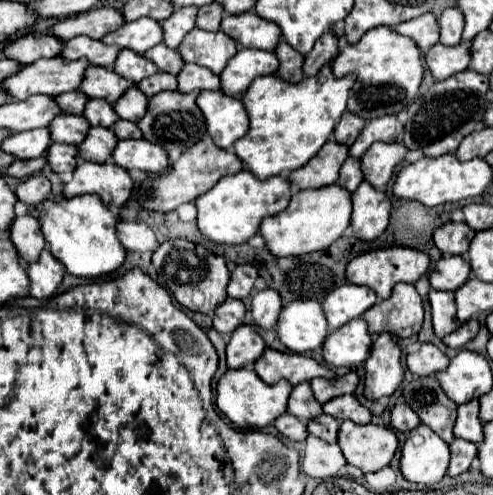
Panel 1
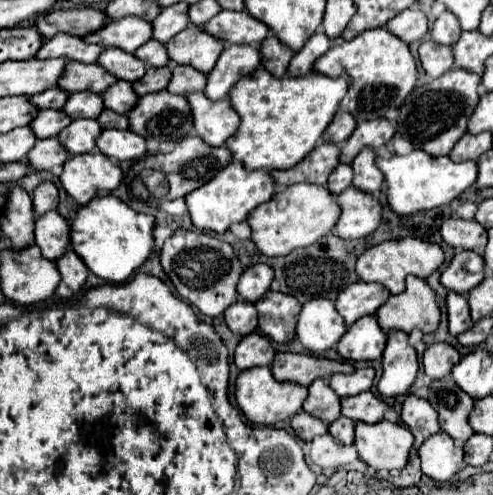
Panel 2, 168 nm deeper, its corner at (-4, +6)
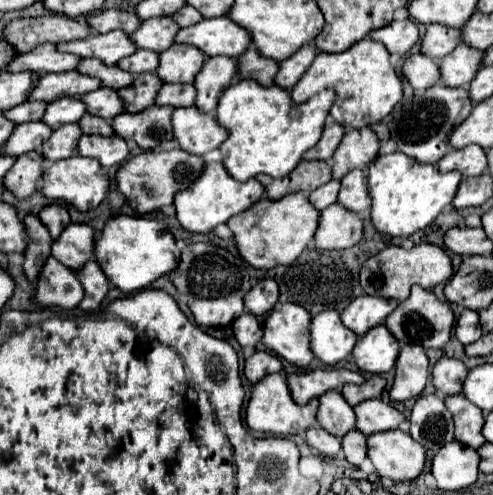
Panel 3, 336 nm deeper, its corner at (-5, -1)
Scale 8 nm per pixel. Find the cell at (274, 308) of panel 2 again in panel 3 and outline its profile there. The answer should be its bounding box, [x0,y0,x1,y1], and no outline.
[262,304,314,370]

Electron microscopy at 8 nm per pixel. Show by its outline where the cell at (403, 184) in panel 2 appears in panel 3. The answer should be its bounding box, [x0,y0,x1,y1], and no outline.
[368,152,460,236]

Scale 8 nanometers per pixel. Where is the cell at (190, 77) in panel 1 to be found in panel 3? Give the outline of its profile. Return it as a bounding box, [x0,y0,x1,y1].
[156,84,196,106]

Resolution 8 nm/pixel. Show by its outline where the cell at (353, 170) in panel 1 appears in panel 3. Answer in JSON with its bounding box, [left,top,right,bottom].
[308,180,340,210]

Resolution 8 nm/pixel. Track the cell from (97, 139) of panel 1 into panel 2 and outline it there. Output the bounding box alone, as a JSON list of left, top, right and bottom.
[59,119,103,155]

